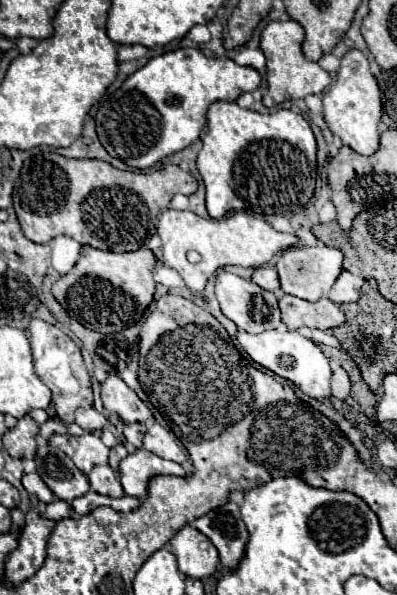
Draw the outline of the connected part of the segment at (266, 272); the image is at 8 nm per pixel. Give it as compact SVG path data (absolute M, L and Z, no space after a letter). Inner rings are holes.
M260 266L260 268L256 268L254 274L252 274L252 282L258 284L260 288L264 288L264 290L270 290L270 292L276 292L280 288L278 274L276 274L274 266Z

